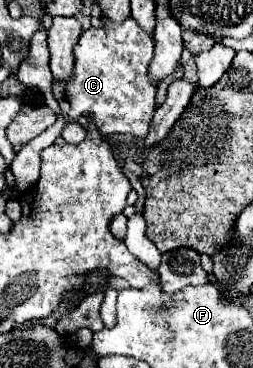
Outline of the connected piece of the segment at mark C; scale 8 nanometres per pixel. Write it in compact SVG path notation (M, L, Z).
M103 19L101 29L89 27L83 31L73 53L75 71L65 89L65 99L71 103L69 119L77 121L81 115L89 113L95 119L101 135L131 133L143 139L155 113L157 91L147 77L147 67L153 57L151 35L145 35L145 31L141 31L133 19L127 19L121 25Z

